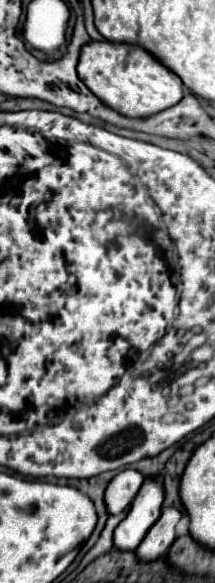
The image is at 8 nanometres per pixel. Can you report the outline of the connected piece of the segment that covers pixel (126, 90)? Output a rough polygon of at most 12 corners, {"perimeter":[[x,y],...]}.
{"perimeter":[[88,41],[78,75],[126,117],[184,97],[182,79],[132,43]]}

